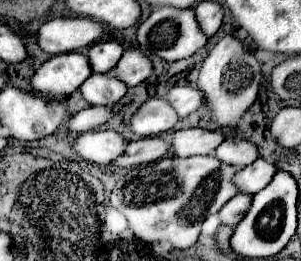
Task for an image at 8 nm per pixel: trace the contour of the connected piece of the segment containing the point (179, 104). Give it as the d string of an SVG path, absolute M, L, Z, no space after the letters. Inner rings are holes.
M172 87L164 99L170 101L170 105L174 107L174 111L178 113L180 119L190 115L192 111L196 111L202 105L202 93L192 87Z

